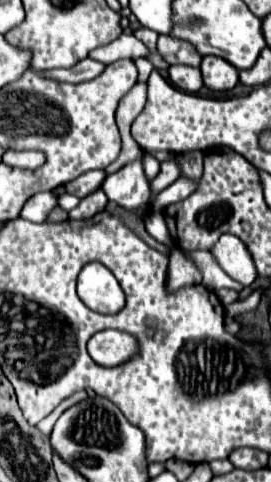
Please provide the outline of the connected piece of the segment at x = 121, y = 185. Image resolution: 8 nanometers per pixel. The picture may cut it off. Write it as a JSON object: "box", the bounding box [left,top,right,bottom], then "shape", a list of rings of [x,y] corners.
{"box":[101,150,171,208],"shape":[[[143,150],[141,157],[127,164],[125,168],[121,168],[115,174],[109,174],[107,180],[103,182],[101,190],[107,194],[107,198],[123,208],[139,208],[143,204],[149,202],[151,196],[151,188],[149,188],[149,180],[143,172],[142,161],[146,154],[150,154],[157,158],[160,163],[171,159],[171,153],[168,152],[149,152]]]}

